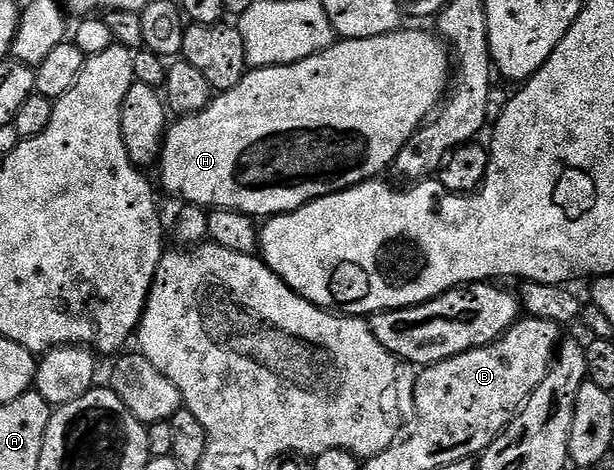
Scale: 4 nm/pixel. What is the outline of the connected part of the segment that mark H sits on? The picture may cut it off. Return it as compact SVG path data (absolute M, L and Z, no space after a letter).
M400 28L393 31L391 34L386 34L385 36L373 36L372 38L344 38L342 40L337 40L328 50L322 50L317 52L313 56L309 56L305 60L300 62L295 62L292 66L260 66L258 68L252 69L248 74L244 76L241 80L241 84L237 84L237 88L232 90L225 90L216 93L212 97L211 102L208 106L201 111L200 114L188 114L186 116L180 117L178 120L172 121L167 128L167 136L163 139L163 152L159 156L159 161L157 163L157 171L159 170L159 178L163 181L163 186L172 194L175 198L184 198L182 201L184 203L201 206L204 208L210 208L211 210L236 210L242 214L250 214L252 218L256 220L266 220L277 214L288 214L293 212L297 208L301 208L305 204L309 204L313 200L318 198L324 198L330 194L336 194L342 190L347 190L350 186L359 186L363 182L370 182L372 180L378 179L379 174L383 169L390 167L394 163L395 159L398 158L401 151L403 151L404 146L406 146L408 140L419 131L420 126L424 125L434 115L437 107L442 103L445 95L449 90L449 83L453 77L453 59L451 57L451 51L444 39L440 38L438 33L432 32L430 29L427 30L406 30L406 28Z

